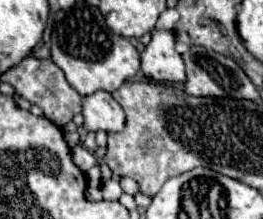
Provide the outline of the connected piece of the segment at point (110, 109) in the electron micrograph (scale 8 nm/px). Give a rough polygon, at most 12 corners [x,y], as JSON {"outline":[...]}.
{"outline":[[107,91],[83,99],[87,131],[121,131],[123,107]]}

